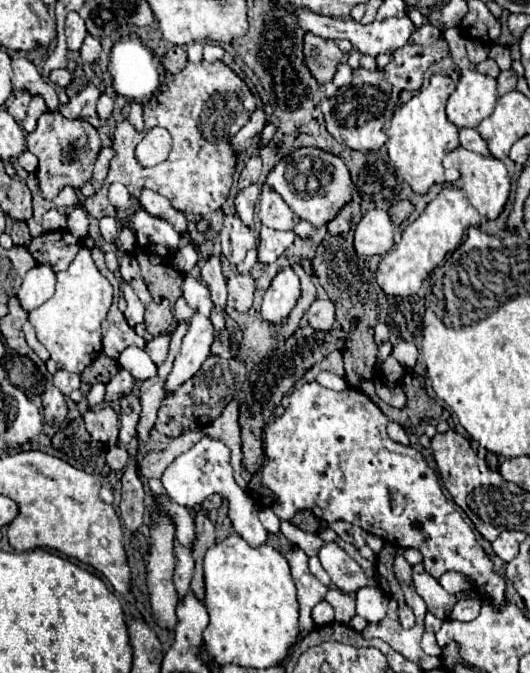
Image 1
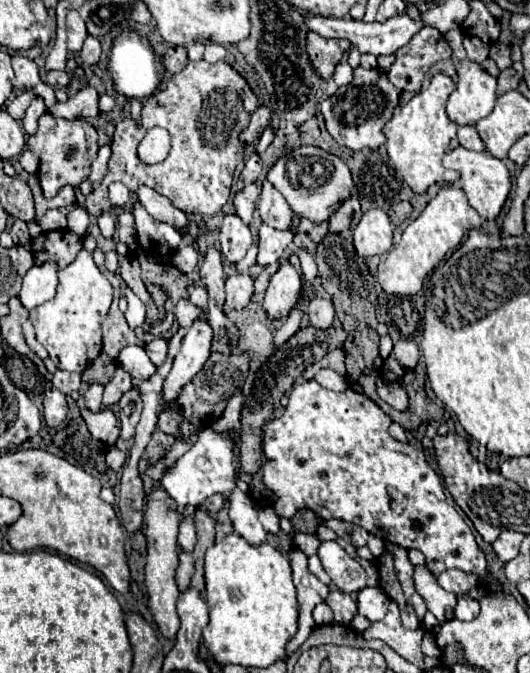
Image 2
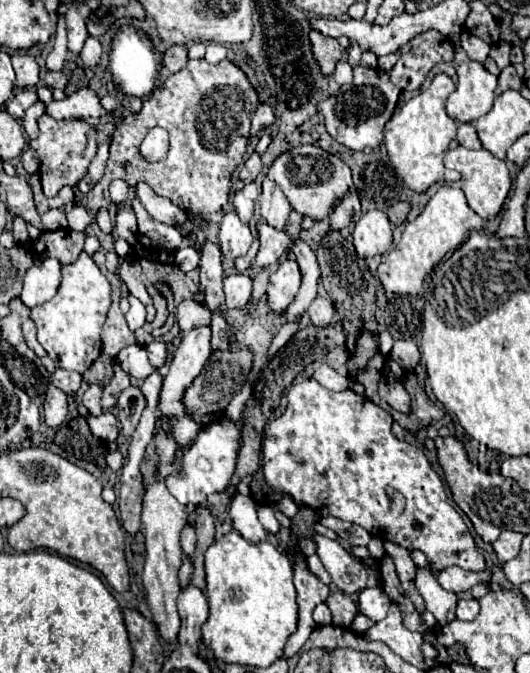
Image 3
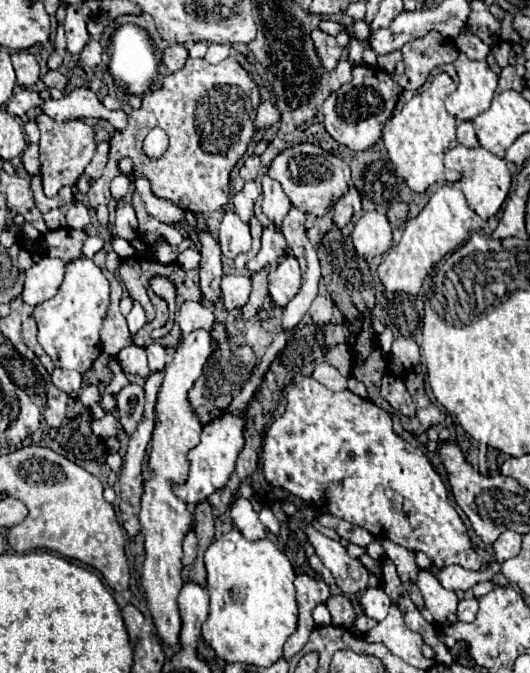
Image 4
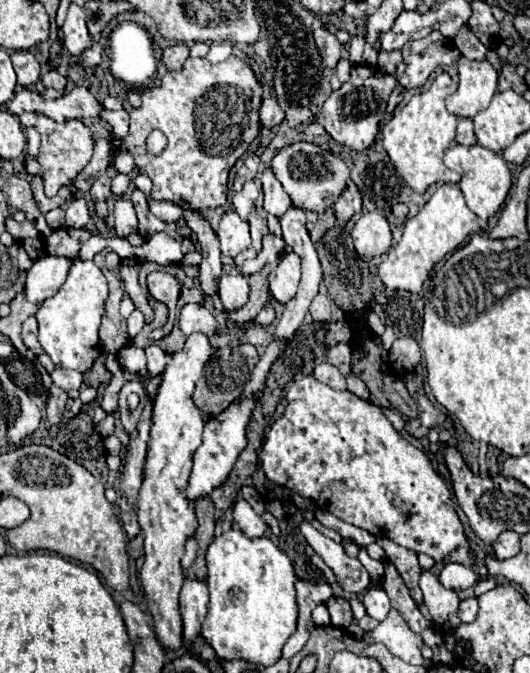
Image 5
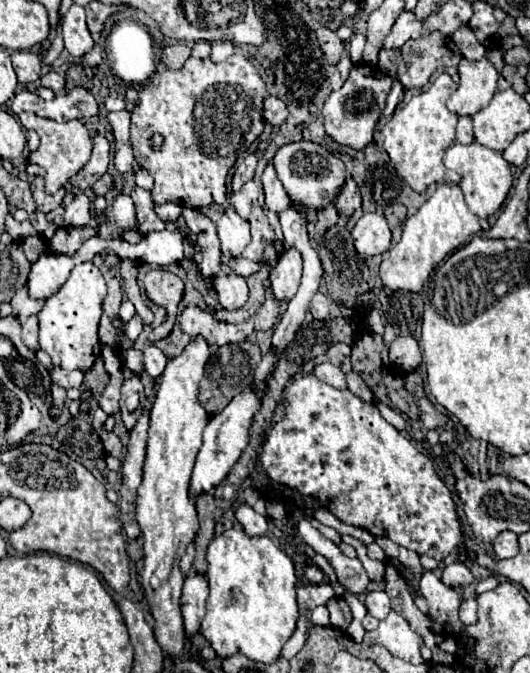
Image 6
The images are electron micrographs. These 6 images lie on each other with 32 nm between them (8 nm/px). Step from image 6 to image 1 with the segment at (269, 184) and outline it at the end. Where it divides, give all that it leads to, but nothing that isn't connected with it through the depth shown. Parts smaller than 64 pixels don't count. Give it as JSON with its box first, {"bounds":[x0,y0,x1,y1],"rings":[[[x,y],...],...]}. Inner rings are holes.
{"bounds":[258,186,294,230],"rings":[[[268,186],[262,188],[258,216],[260,216],[262,224],[272,228],[272,230],[294,230],[294,214],[292,214],[292,210]]]}

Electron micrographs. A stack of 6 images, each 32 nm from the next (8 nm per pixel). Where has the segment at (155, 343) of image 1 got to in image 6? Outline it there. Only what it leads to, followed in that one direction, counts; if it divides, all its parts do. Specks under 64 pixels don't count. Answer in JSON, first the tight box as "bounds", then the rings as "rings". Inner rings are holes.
{"bounds":[144,346,168,378],"rings":[[[148,346],[144,350],[144,360],[146,360],[146,372],[150,374],[150,378],[158,378],[164,372],[166,362],[168,362],[164,352],[156,346]]]}

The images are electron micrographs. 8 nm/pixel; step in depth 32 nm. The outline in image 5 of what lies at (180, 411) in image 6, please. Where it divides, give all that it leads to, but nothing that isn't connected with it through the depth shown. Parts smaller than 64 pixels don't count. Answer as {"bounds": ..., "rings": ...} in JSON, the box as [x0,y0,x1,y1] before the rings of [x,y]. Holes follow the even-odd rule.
{"bounds":[138,332,212,650],"rings":[[[194,332],[186,338],[186,344],[176,352],[162,374],[162,384],[154,400],[154,418],[148,442],[146,476],[140,488],[138,522],[144,534],[144,566],[140,570],[140,582],[146,592],[148,610],[154,618],[156,636],[162,646],[176,650],[182,646],[182,618],[178,608],[178,594],[184,584],[184,570],[180,560],[184,556],[184,542],[196,532],[196,516],[190,502],[182,496],[192,470],[192,452],[202,442],[202,412],[192,402],[192,390],[198,378],[204,374],[204,364],[212,354],[208,336]]]}

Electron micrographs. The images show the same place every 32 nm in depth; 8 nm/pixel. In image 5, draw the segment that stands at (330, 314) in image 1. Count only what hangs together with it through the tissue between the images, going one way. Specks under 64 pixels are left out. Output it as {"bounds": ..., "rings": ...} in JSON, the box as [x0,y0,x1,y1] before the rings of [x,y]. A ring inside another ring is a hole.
{"bounds":[311,294,332,322],"rings":[[[318,294],[311,303],[311,315],[314,322],[328,322],[330,320],[330,306],[332,306],[332,300],[328,296]]]}

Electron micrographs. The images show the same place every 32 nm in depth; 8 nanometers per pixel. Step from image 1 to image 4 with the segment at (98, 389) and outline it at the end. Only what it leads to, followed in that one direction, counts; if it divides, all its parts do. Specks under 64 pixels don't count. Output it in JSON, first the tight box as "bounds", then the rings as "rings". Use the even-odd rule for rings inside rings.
{"bounds":[80,386,106,418],"rings":[[[88,386],[88,388],[84,388],[82,390],[82,394],[80,394],[80,400],[92,410],[92,416],[94,418],[100,418],[100,416],[104,416],[106,412],[100,408],[100,402],[98,402],[98,388],[96,386]]]}

